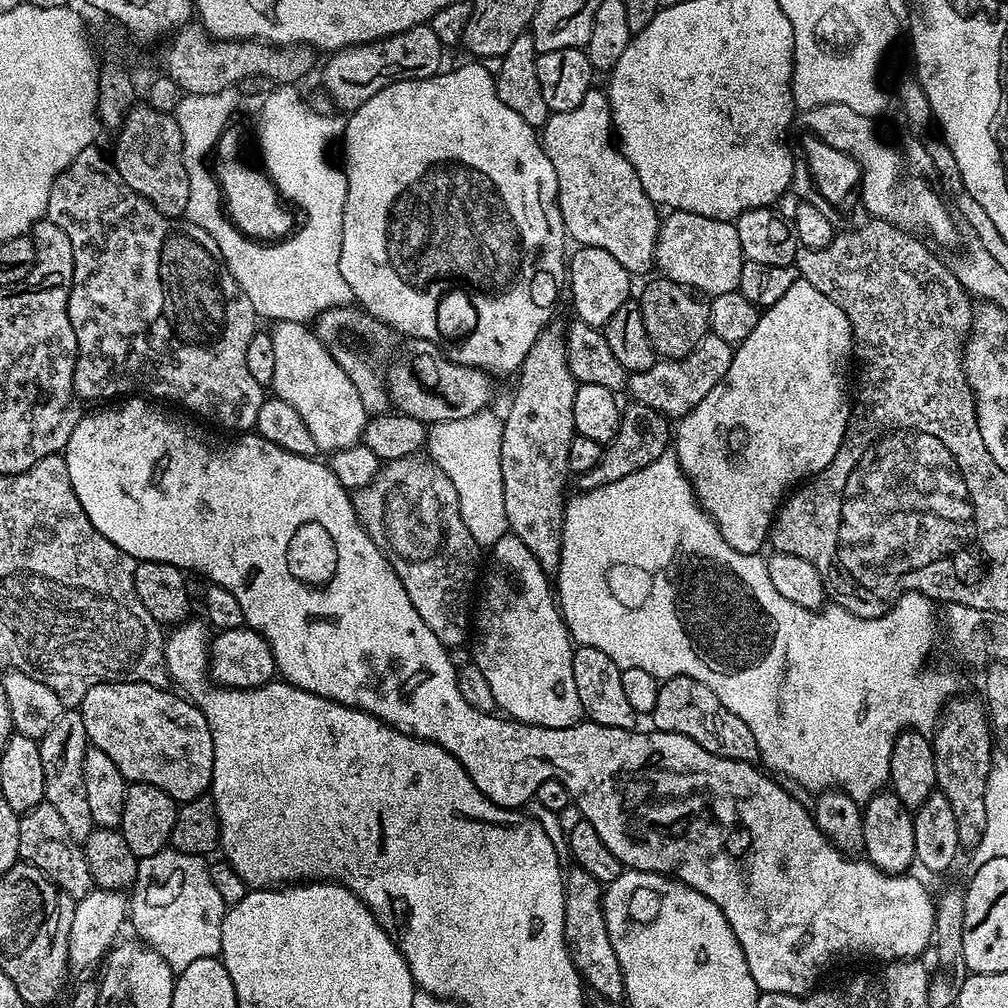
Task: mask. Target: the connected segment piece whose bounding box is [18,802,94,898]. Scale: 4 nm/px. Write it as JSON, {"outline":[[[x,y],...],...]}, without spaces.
{"outline":[[[45,802],[20,816],[18,850],[19,859],[42,870],[42,874],[46,874],[46,878],[51,880],[63,895],[65,892],[66,895],[72,896],[71,898],[79,898],[92,892],[92,875],[81,841],[70,838],[70,830],[66,830],[66,825],[55,812],[54,806]]]}

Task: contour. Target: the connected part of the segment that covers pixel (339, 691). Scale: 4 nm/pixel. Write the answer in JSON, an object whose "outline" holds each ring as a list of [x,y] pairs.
{"outline":[[[120,398],[115,402],[109,403],[107,406],[100,406],[97,412],[81,415],[78,426],[74,426],[74,434],[70,434],[70,442],[64,447],[62,453],[66,466],[70,470],[70,486],[74,486],[74,494],[78,494],[78,502],[82,502],[82,510],[86,510],[86,518],[90,518],[90,522],[94,522],[94,530],[98,530],[98,534],[102,534],[106,538],[110,538],[110,542],[114,542],[114,546],[118,546],[118,550],[126,550],[126,554],[130,554],[136,561],[153,560],[154,562],[166,562],[170,566],[183,570],[188,574],[195,574],[197,577],[203,577],[208,581],[209,585],[217,584],[226,590],[230,590],[230,594],[234,594],[234,598],[238,598],[238,606],[242,606],[242,614],[244,615],[244,623],[249,628],[253,628],[256,632],[261,632],[266,638],[266,642],[272,651],[272,657],[276,663],[276,671],[287,683],[298,686],[302,690],[306,690],[310,694],[318,694],[322,698],[330,698],[334,702],[344,704],[348,708],[360,708],[364,712],[369,712],[374,718],[378,718],[381,724],[388,724],[394,730],[398,730],[407,736],[416,736],[420,740],[429,740],[438,746],[442,746],[442,750],[446,750],[453,758],[462,766],[462,770],[466,770],[466,774],[470,774],[470,778],[474,782],[474,786],[478,786],[478,790],[482,790],[482,794],[486,794],[486,798],[490,798],[490,802],[494,802],[503,808],[523,809],[525,804],[533,799],[538,790],[538,786],[542,786],[542,782],[547,780],[557,780],[562,782],[562,786],[566,786],[569,797],[574,801],[574,805],[581,811],[583,819],[590,822],[590,826],[594,826],[594,830],[598,830],[598,838],[602,838],[609,849],[610,854],[614,854],[614,858],[618,858],[618,862],[625,869],[633,872],[659,872],[661,876],[670,876],[674,880],[681,880],[686,886],[690,886],[694,890],[698,890],[698,894],[702,894],[706,898],[710,898],[710,902],[714,902],[714,906],[718,906],[718,910],[722,910],[722,914],[726,918],[726,922],[730,922],[730,930],[734,930],[734,938],[738,938],[738,946],[742,946],[742,954],[746,954],[746,966],[750,966],[750,974],[754,978],[757,988],[761,992],[777,992],[778,994],[790,994],[791,996],[806,996],[809,992],[817,987],[816,979],[820,976],[820,967],[827,960],[835,958],[839,952],[848,951],[852,956],[873,956],[876,962],[891,962],[893,960],[914,960],[923,957],[924,951],[933,943],[934,933],[936,930],[936,905],[934,903],[933,893],[928,893],[924,889],[924,884],[920,880],[915,880],[912,874],[889,874],[878,870],[878,866],[874,866],[867,858],[849,858],[845,853],[840,852],[833,846],[831,842],[822,834],[822,830],[818,830],[816,819],[813,818],[811,811],[807,807],[803,808],[786,789],[783,783],[775,784],[771,780],[771,775],[763,776],[759,772],[756,764],[747,764],[741,760],[731,760],[730,758],[722,758],[718,754],[710,754],[710,750],[702,750],[702,746],[698,746],[698,742],[694,742],[690,738],[686,738],[682,734],[674,734],[673,732],[658,732],[655,730],[647,730],[648,732],[640,732],[641,730],[633,730],[631,728],[615,728],[614,726],[602,726],[591,722],[581,722],[574,726],[566,726],[565,728],[547,728],[546,726],[534,726],[533,724],[520,724],[516,720],[509,720],[500,714],[490,712],[479,712],[474,710],[474,706],[470,706],[464,698],[462,692],[458,690],[458,682],[456,674],[457,665],[452,665],[449,649],[445,648],[442,642],[438,642],[438,638],[434,638],[434,630],[430,630],[430,626],[426,626],[426,622],[422,622],[422,618],[418,615],[418,610],[414,610],[414,606],[410,602],[410,594],[406,594],[406,586],[402,586],[402,578],[398,578],[398,574],[394,570],[394,566],[390,566],[390,562],[382,554],[382,550],[378,550],[378,546],[374,546],[374,542],[370,538],[370,534],[366,534],[366,530],[360,525],[360,519],[356,517],[356,511],[352,508],[352,498],[349,489],[342,486],[342,482],[338,482],[336,475],[332,473],[331,467],[327,463],[319,464],[319,459],[310,456],[299,456],[298,454],[290,454],[290,450],[282,450],[282,446],[274,446],[274,442],[266,442],[266,438],[255,434],[236,434],[227,440],[227,435],[215,436],[203,423],[197,422],[195,419],[189,418],[187,415],[175,416],[172,412],[167,412],[167,407],[161,406],[159,403],[153,402],[148,398]]]}

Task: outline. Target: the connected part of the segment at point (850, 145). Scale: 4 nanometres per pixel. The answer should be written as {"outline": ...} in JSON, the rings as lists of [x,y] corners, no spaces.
{"outline":[[[831,104],[812,108],[803,113],[802,119],[811,135],[817,136],[822,142],[830,142],[834,150],[842,150],[842,154],[850,154],[850,158],[858,162],[860,167],[858,200],[864,203],[869,217],[890,222],[905,232],[923,234],[925,237],[933,236],[942,244],[955,242],[956,224],[952,221],[953,213],[945,197],[943,195],[940,197],[924,180],[914,181],[912,188],[908,184],[900,184],[900,167],[903,166],[904,160],[900,157],[899,150],[890,141],[884,140],[879,126],[876,125],[879,123],[873,117],[858,114],[850,110],[850,106]]]}

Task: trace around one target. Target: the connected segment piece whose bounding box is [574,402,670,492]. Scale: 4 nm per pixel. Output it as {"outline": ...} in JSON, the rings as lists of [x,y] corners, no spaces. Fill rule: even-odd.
{"outline":[[[635,402],[623,405],[620,413],[618,434],[609,444],[604,445],[602,458],[598,458],[598,466],[594,470],[586,470],[575,477],[574,484],[580,492],[589,492],[598,486],[606,486],[610,482],[618,482],[618,478],[626,478],[626,474],[634,474],[650,462],[658,462],[670,448],[670,420],[658,410],[650,410],[650,406],[642,406]]]}

